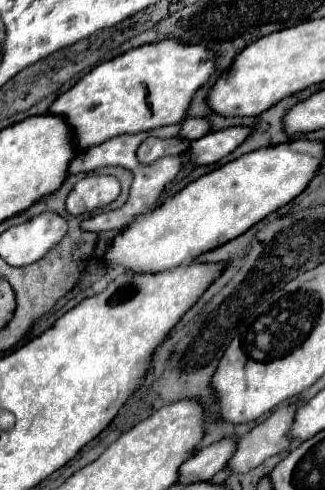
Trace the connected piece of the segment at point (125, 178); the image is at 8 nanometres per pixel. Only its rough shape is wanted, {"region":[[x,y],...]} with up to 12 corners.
{"region":[[110,168],[108,174],[116,176],[122,192],[130,190],[132,174],[124,168]]}

